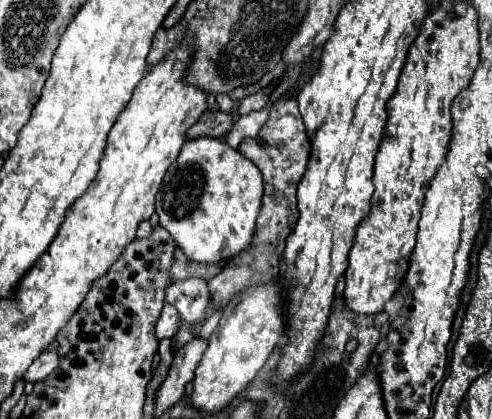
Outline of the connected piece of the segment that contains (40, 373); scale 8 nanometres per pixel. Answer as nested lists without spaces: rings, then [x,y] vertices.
[[[47,350],[47,352],[43,352],[43,354],[39,354],[35,358],[35,362],[27,368],[27,372],[25,372],[23,378],[25,378],[25,382],[39,382],[39,380],[47,378],[57,366],[59,366],[57,352]]]

